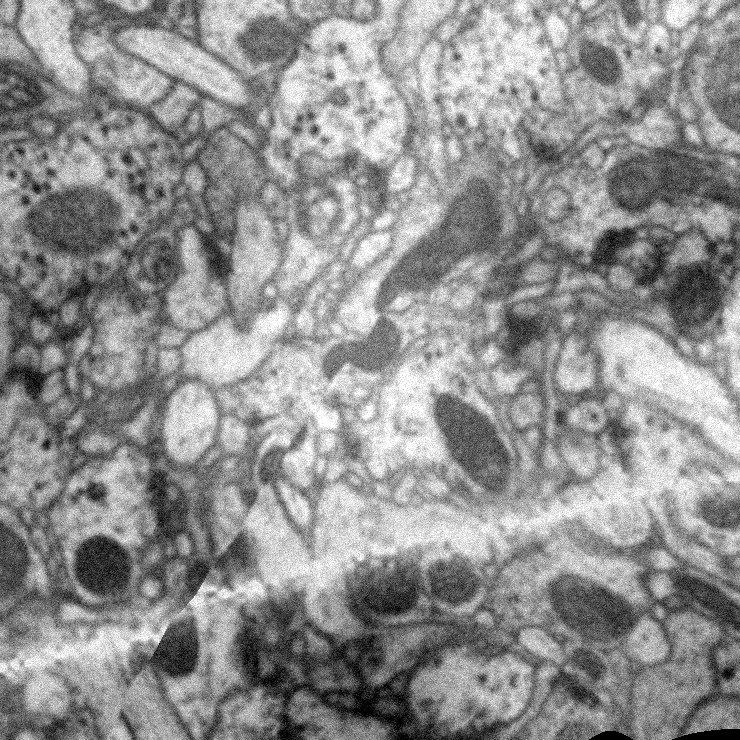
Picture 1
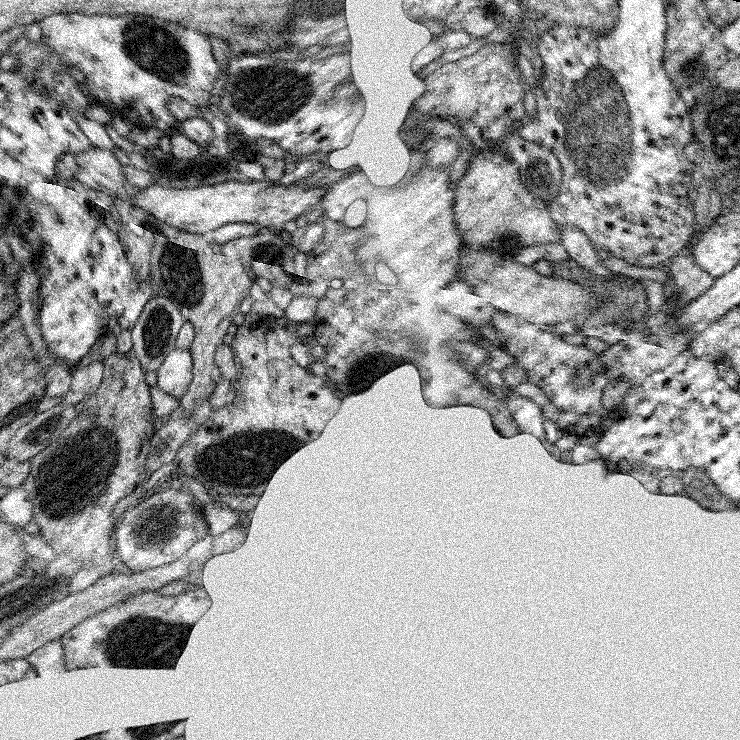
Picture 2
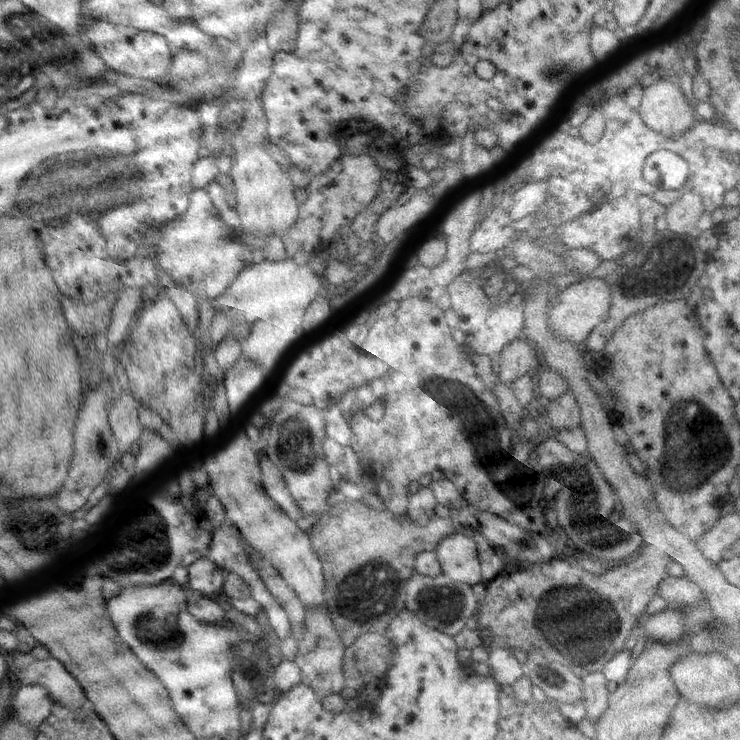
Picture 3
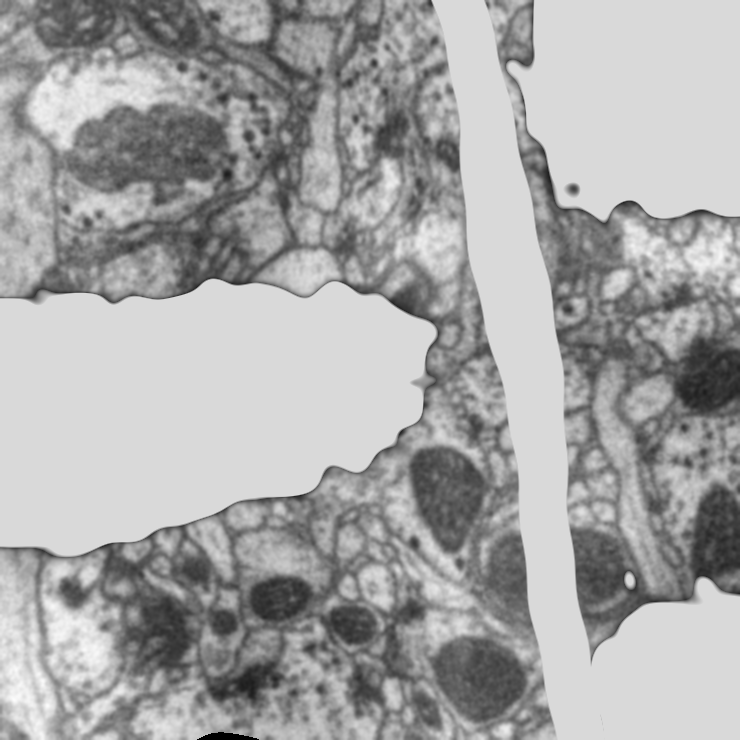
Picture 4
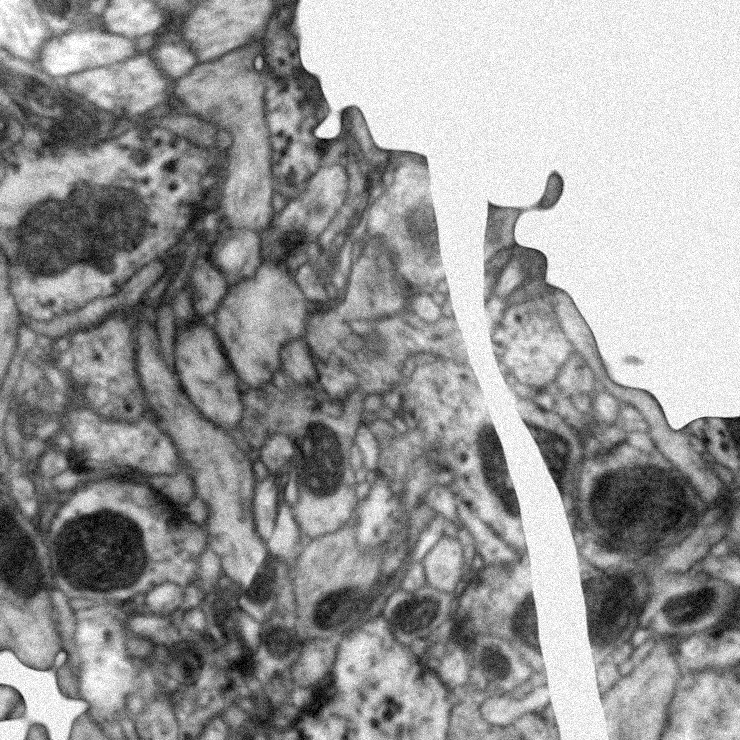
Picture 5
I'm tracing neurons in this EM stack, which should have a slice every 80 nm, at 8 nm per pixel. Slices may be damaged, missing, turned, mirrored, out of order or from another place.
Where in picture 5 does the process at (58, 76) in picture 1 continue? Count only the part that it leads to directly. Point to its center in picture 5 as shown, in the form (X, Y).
(18, 24)

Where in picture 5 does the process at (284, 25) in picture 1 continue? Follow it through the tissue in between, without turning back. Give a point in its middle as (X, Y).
(232, 14)

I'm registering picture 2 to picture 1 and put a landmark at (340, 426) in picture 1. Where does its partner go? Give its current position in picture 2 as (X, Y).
(289, 315)

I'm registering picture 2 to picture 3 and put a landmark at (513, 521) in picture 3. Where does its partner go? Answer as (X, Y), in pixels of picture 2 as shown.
(184, 446)

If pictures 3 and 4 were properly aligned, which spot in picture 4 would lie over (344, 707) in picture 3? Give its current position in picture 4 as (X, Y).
(231, 690)

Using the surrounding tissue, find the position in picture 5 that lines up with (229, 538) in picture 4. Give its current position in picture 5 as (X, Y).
(304, 544)

